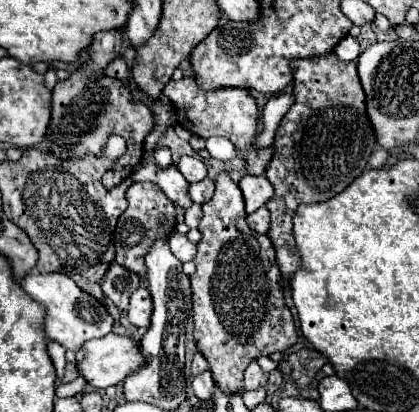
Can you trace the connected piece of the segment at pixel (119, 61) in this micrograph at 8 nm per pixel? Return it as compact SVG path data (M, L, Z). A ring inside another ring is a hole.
M120 54L116 56L110 64L108 64L108 70L106 70L108 76L114 76L114 78L120 78L120 80L126 80L130 74L128 74L128 64L126 64L126 58Z

